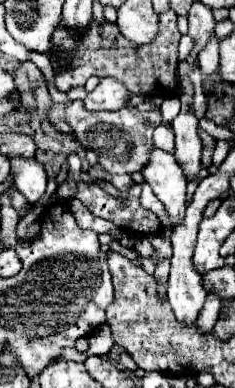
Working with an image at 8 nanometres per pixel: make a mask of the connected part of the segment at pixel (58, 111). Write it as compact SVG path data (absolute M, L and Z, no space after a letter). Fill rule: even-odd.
M52 103L50 111L48 111L48 121L54 125L54 129L56 129L58 133L68 135L68 137L72 137L74 141L78 141L76 135L72 135L72 129L64 123L64 105L56 105L56 103Z

